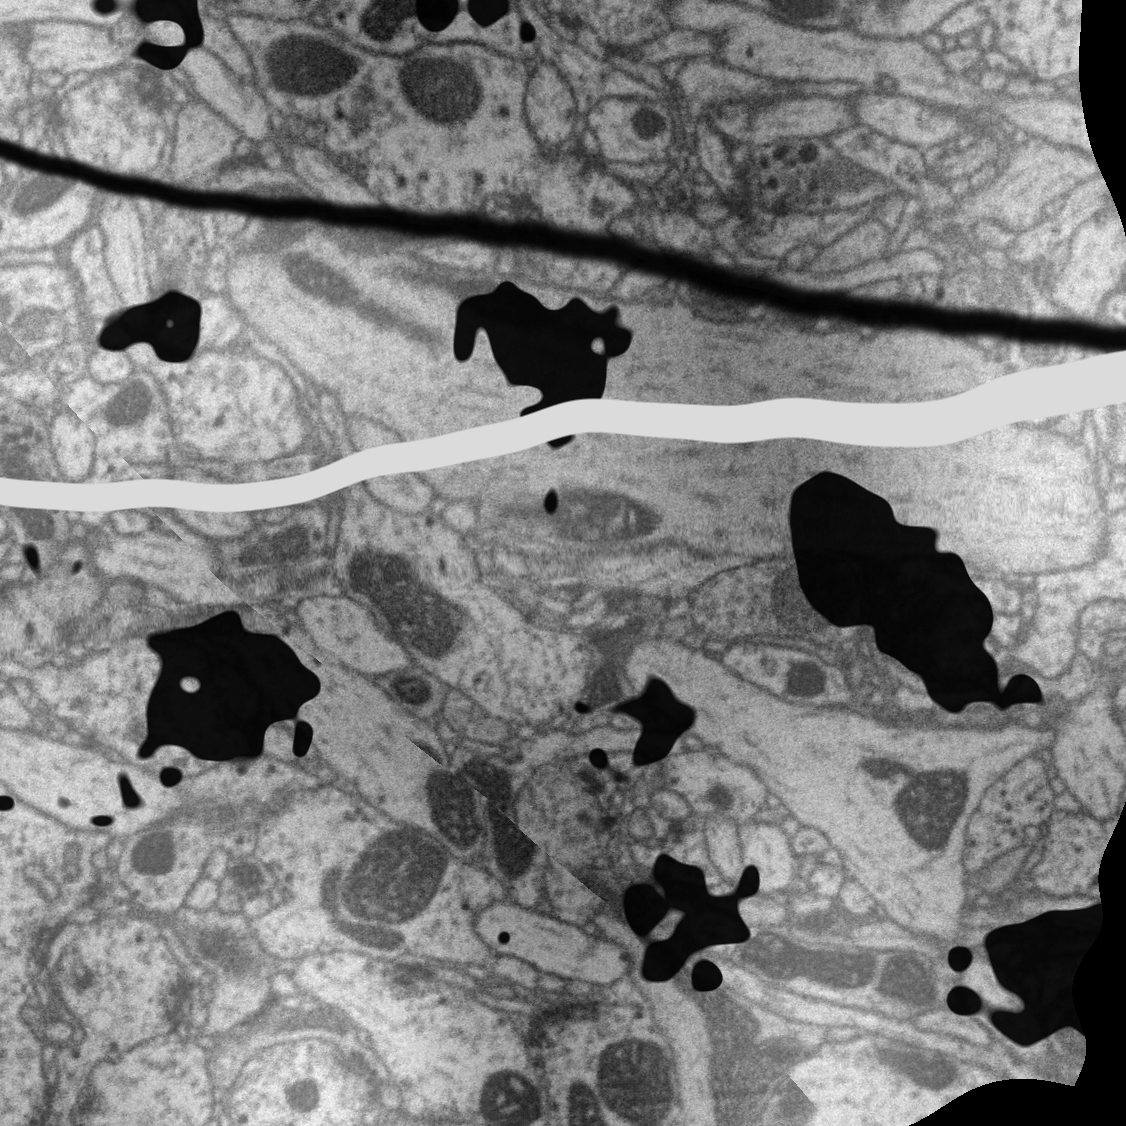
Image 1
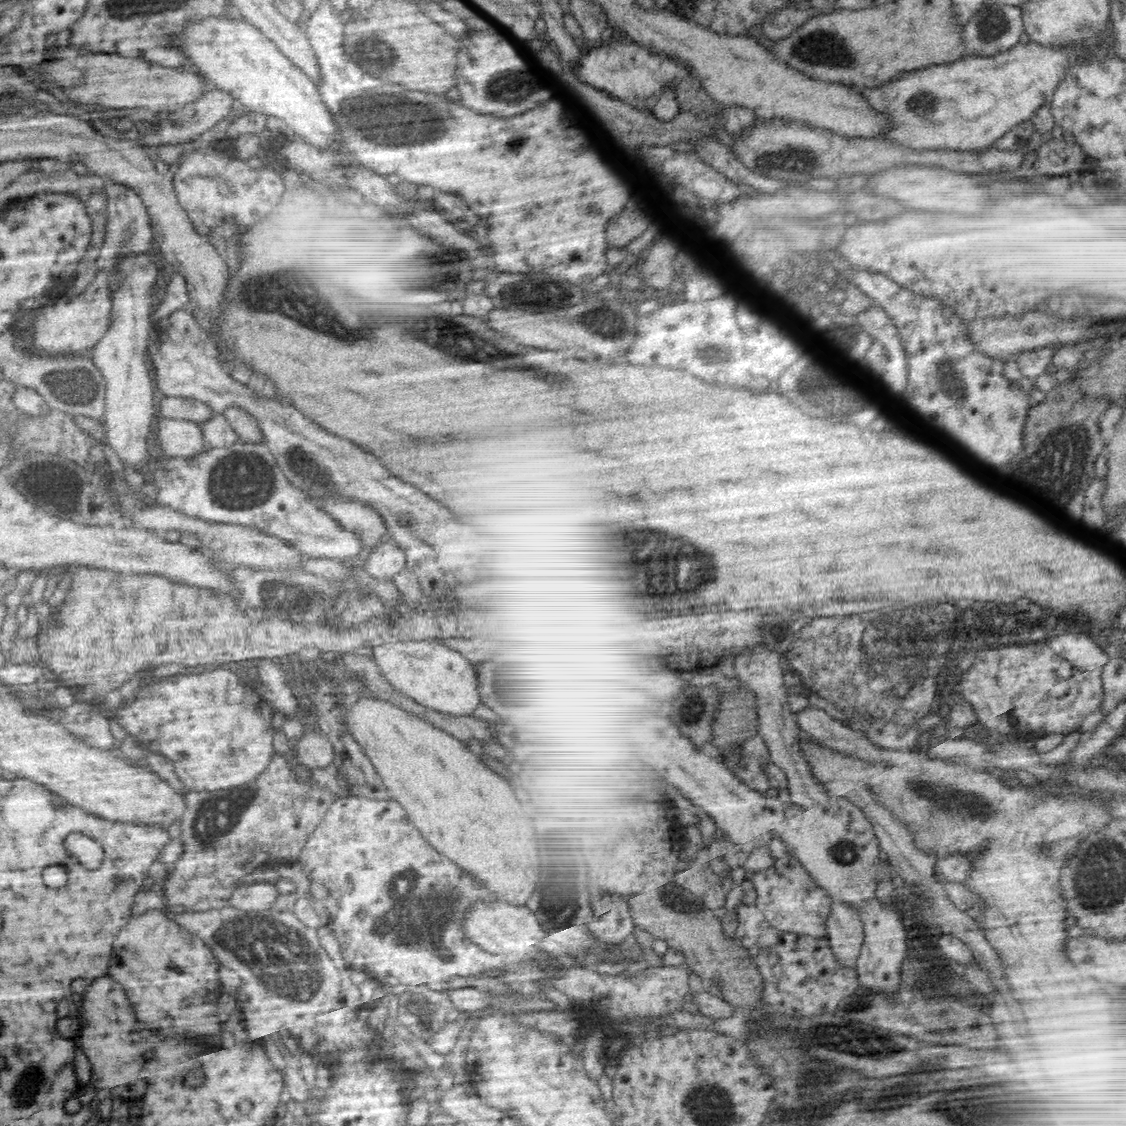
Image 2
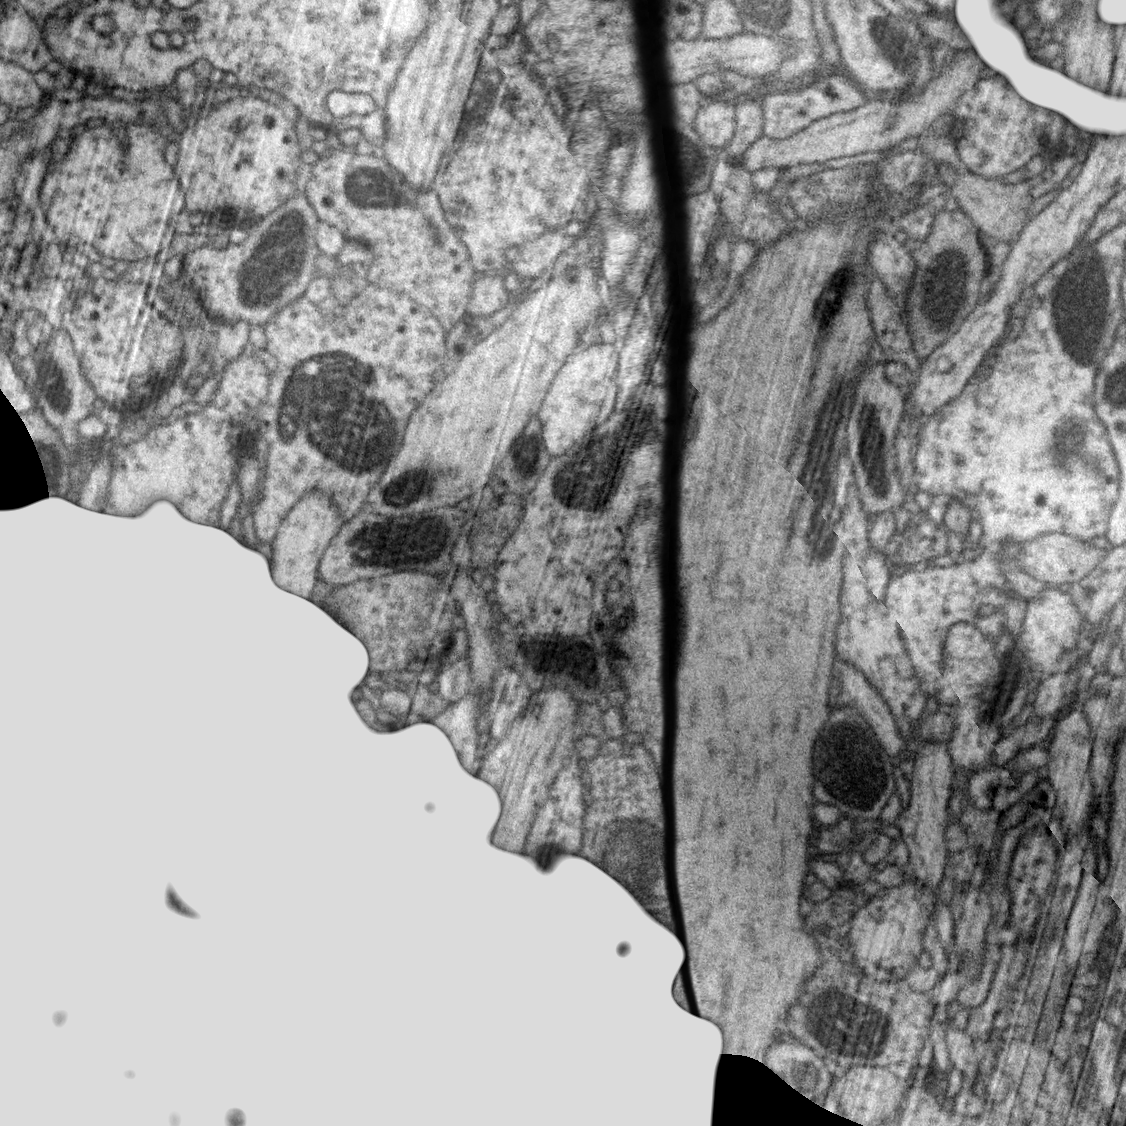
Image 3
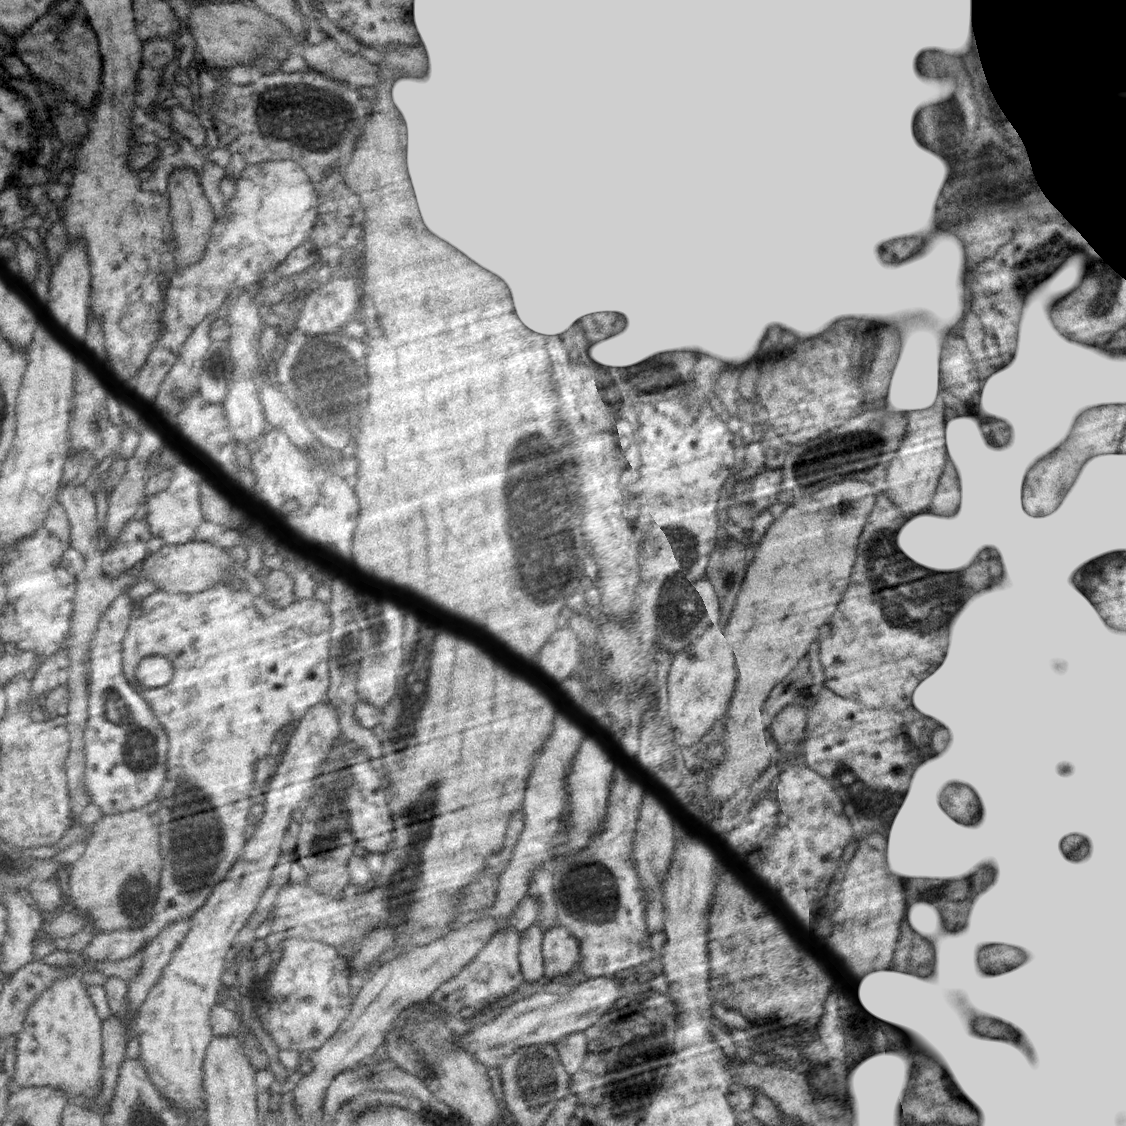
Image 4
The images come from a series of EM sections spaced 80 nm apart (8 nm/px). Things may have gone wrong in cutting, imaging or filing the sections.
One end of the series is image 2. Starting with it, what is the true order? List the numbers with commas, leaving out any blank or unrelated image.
2, 4, 3, 1

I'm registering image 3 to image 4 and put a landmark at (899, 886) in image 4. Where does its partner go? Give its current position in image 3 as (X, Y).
(393, 117)

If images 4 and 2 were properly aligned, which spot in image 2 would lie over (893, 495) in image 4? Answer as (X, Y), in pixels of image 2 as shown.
(509, 913)

